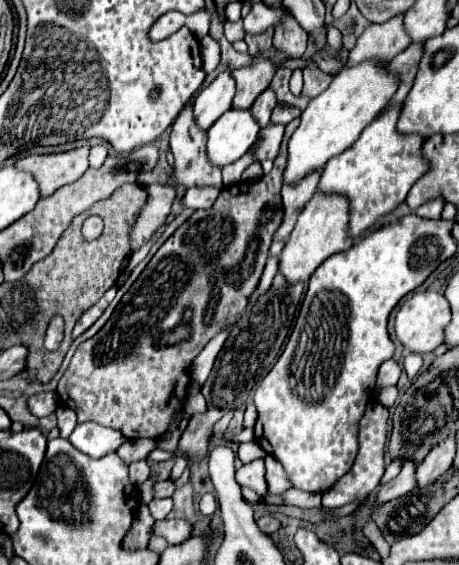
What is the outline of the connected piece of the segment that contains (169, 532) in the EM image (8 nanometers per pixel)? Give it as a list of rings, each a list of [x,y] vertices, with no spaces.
[[[177,517],[175,519],[163,519],[163,521],[157,521],[153,525],[153,533],[165,537],[171,545],[187,541],[191,537],[191,529],[193,529],[191,521],[177,519]]]

